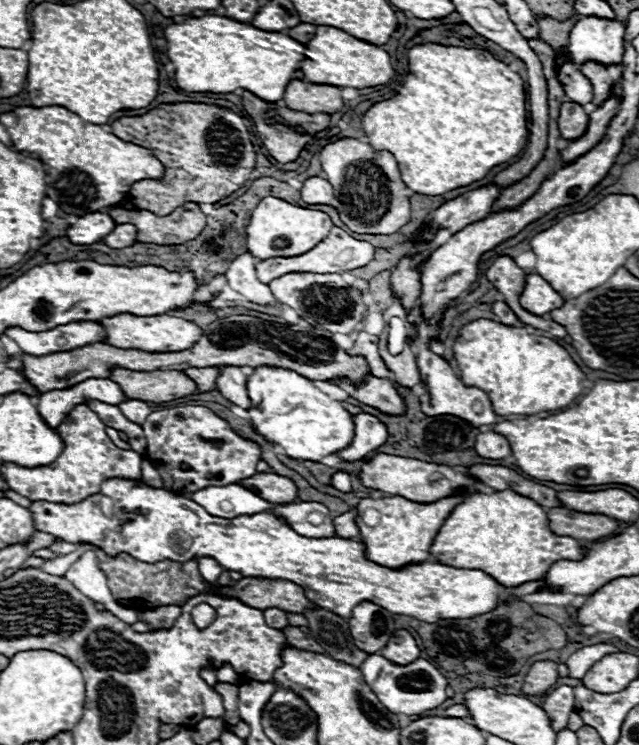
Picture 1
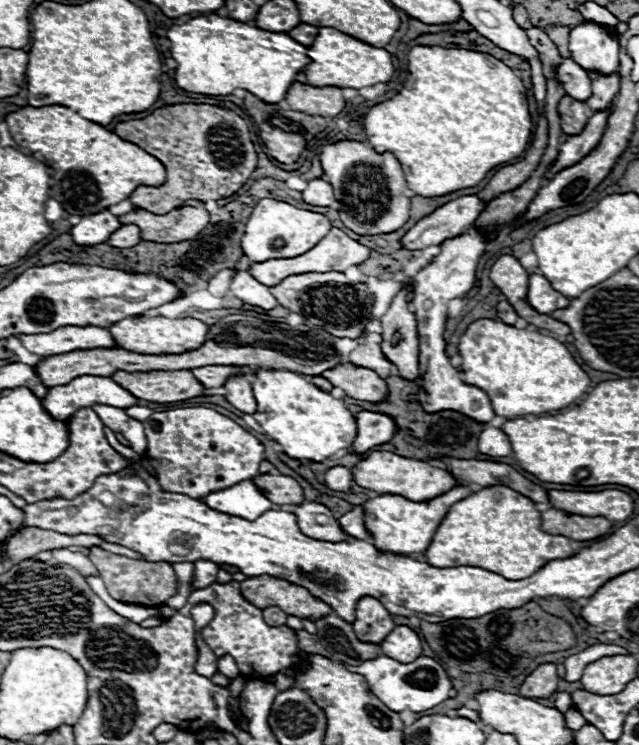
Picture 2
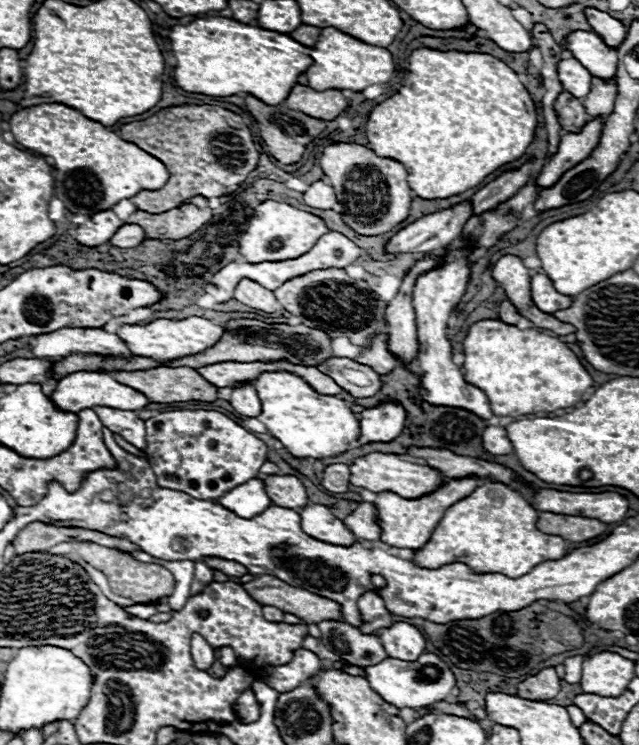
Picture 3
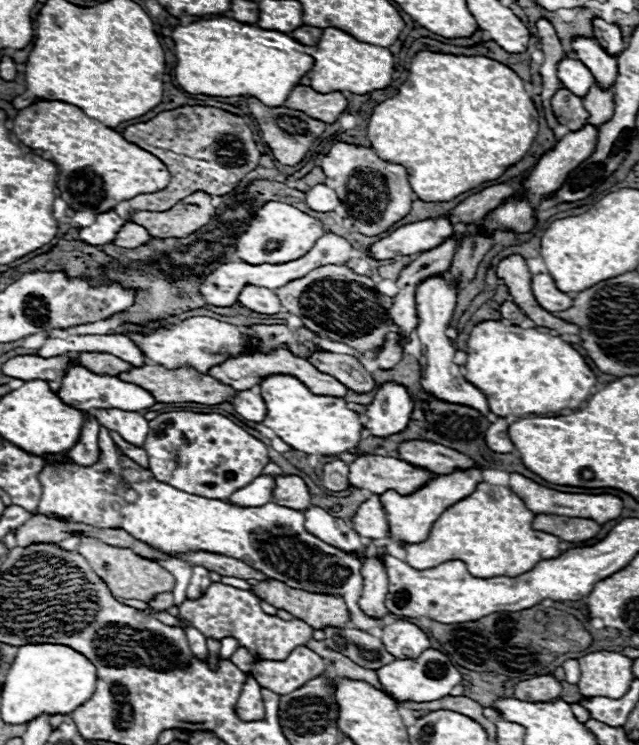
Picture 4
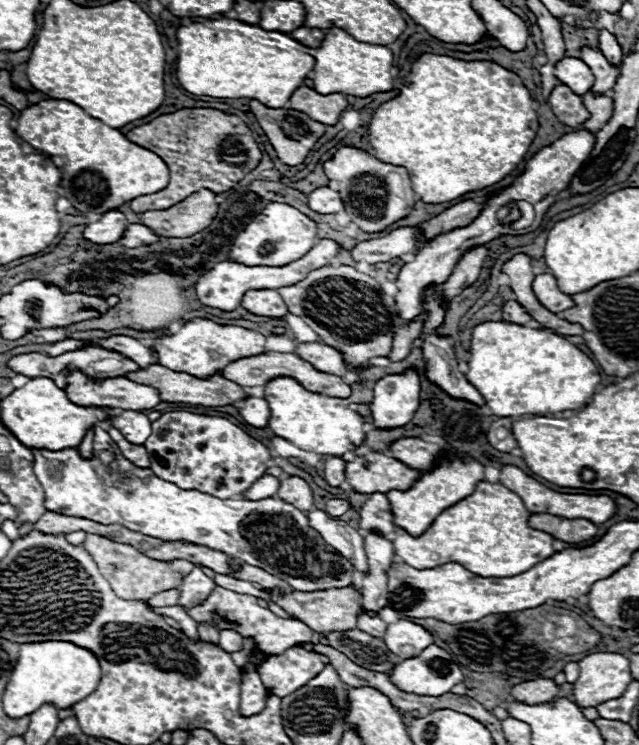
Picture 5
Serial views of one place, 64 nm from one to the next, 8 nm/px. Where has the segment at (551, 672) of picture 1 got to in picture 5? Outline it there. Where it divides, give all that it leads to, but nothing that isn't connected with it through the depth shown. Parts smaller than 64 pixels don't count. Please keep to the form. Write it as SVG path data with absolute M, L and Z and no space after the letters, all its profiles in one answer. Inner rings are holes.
M536 678L522 684L516 684L512 688L512 698L524 704L542 704L550 702L558 696L560 686L552 678Z

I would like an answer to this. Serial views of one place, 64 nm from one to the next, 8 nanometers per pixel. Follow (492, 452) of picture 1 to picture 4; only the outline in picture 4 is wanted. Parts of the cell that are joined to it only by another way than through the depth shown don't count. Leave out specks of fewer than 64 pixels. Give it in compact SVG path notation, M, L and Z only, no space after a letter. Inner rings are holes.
M498 418L498 422L494 422L488 430L486 430L486 446L492 450L492 452L498 452L498 454L508 454L514 450L514 444L512 440L508 438L508 424L504 422L504 418Z

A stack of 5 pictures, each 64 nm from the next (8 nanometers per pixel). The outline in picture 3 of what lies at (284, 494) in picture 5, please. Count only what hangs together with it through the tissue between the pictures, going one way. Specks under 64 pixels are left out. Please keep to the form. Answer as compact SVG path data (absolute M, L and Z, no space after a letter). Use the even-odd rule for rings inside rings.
M270 474L264 480L264 490L272 504L282 508L302 508L308 504L306 488L296 476L276 476Z

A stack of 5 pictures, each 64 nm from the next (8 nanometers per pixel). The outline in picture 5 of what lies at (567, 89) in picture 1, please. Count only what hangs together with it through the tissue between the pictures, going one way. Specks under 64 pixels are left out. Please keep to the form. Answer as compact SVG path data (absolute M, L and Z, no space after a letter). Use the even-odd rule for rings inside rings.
M568 56L562 58L556 64L554 74L562 84L570 86L570 90L578 92L578 96L586 94L594 84L594 76L592 76L590 68L580 58L568 58Z

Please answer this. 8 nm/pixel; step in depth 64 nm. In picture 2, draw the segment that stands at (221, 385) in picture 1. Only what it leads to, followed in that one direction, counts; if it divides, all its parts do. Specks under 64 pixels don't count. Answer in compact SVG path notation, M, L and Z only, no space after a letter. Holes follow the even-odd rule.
M230 376L224 382L224 388L228 390L226 400L234 408L238 408L240 412L246 412L246 414L256 412L256 400L254 400L254 394L252 394L250 380L246 376Z

